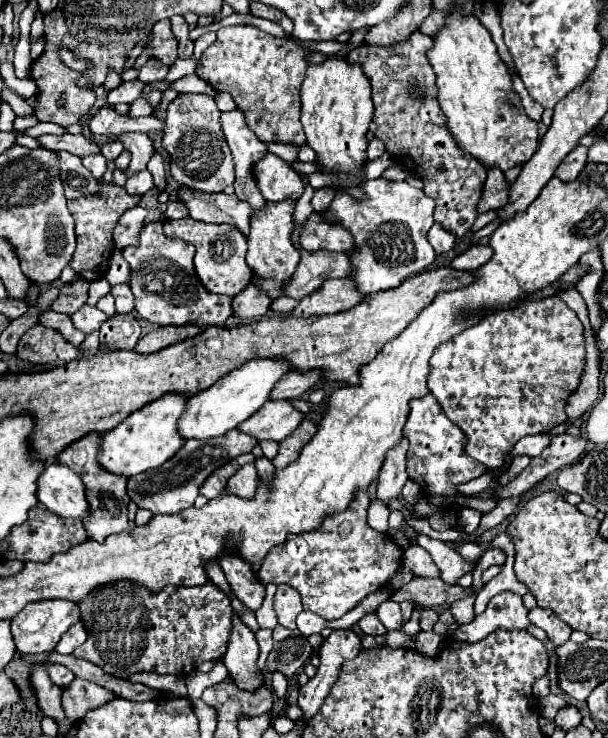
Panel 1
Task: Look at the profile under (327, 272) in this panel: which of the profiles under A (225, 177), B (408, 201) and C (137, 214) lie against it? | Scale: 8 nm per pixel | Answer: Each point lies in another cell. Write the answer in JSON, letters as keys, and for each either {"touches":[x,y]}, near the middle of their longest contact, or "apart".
{"A":"apart","B":{"touches":[350,263]},"C":"apart"}

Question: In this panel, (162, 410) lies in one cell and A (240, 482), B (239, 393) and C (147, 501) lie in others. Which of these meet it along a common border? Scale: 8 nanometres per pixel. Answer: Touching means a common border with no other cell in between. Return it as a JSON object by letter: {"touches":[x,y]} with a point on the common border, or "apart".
{"A":"apart","B":{"touches":[178,420]},"C":{"touches":[160,464]}}

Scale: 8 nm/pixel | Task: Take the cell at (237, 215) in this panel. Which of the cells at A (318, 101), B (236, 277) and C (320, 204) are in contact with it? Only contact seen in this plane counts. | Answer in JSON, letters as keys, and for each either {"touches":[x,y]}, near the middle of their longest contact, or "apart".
{"A":"apart","B":{"touches":[219,223]},"C":"apart"}

